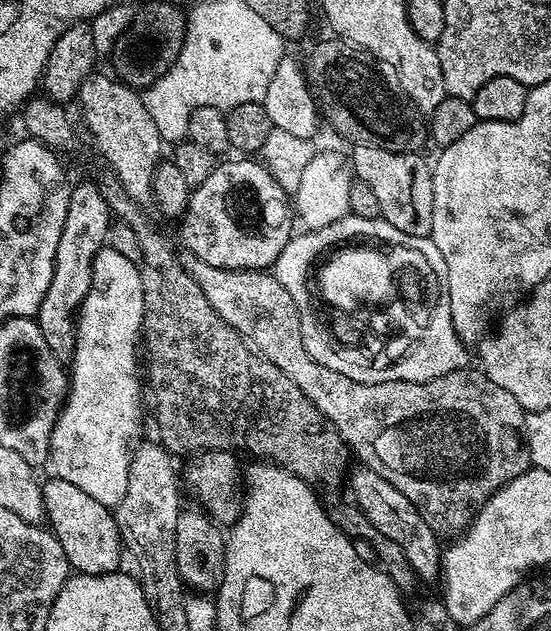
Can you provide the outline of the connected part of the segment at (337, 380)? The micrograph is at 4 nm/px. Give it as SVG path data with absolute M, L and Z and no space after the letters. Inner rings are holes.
M181 250L178 258L186 273L198 283L198 288L202 289L202 293L205 294L206 299L210 305L213 306L218 317L220 317L226 325L235 329L260 355L267 358L276 365L278 369L282 369L283 373L286 373L287 377L290 377L290 380L294 381L294 384L298 385L299 389L302 389L302 393L335 425L337 433L344 438L347 444L358 443L358 445L362 445L362 429L364 429L364 433L368 433L368 437L370 437L372 429L376 429L376 427L378 427L378 431L380 431L384 425L390 425L390 423L394 423L394 421L404 421L404 423L408 423L412 417L420 417L420 431L422 431L420 437L422 437L424 445L422 445L422 451L418 451L418 453L412 451L410 455L412 455L412 459L418 459L418 461L422 461L422 463L398 463L396 467L390 467L384 476L386 477L386 481L390 481L390 485L394 485L394 489L398 489L398 493L402 493L402 497L410 497L410 505L414 505L414 509L418 509L418 513L422 513L426 525L430 525L430 529L434 529L437 536L463 536L464 532L471 527L472 520L476 518L476 515L488 504L490 499L497 495L507 483L514 481L519 475L526 473L530 469L530 456L528 454L528 441L526 438L525 409L522 405L518 405L514 393L506 393L506 389L502 389L502 385L494 385L494 381L490 381L483 370L475 369L476 371L471 371L471 366L465 365L459 367L456 371L446 372L442 377L434 377L426 382L424 386L412 386L410 382L402 381L399 378L385 379L376 383L359 383L358 381L351 380L350 377L344 377L342 373L335 372L333 369L328 369L324 365L320 365L318 361L314 361L314 359L310 357L306 351L306 347L303 345L298 306L294 305L294 298L290 297L285 287L282 286L282 281L278 281L271 270L231 271L230 269L222 269L214 265L206 265L206 261L202 261L197 255L186 250Z

